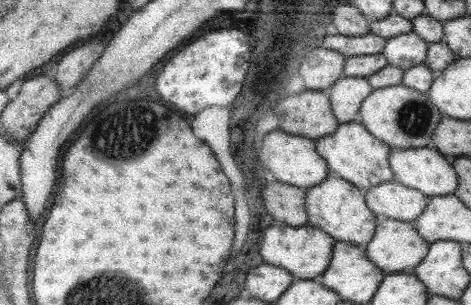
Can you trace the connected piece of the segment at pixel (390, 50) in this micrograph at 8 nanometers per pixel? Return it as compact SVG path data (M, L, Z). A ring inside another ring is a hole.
M412 31L390 37L382 49L386 64L403 71L424 64L428 43Z

